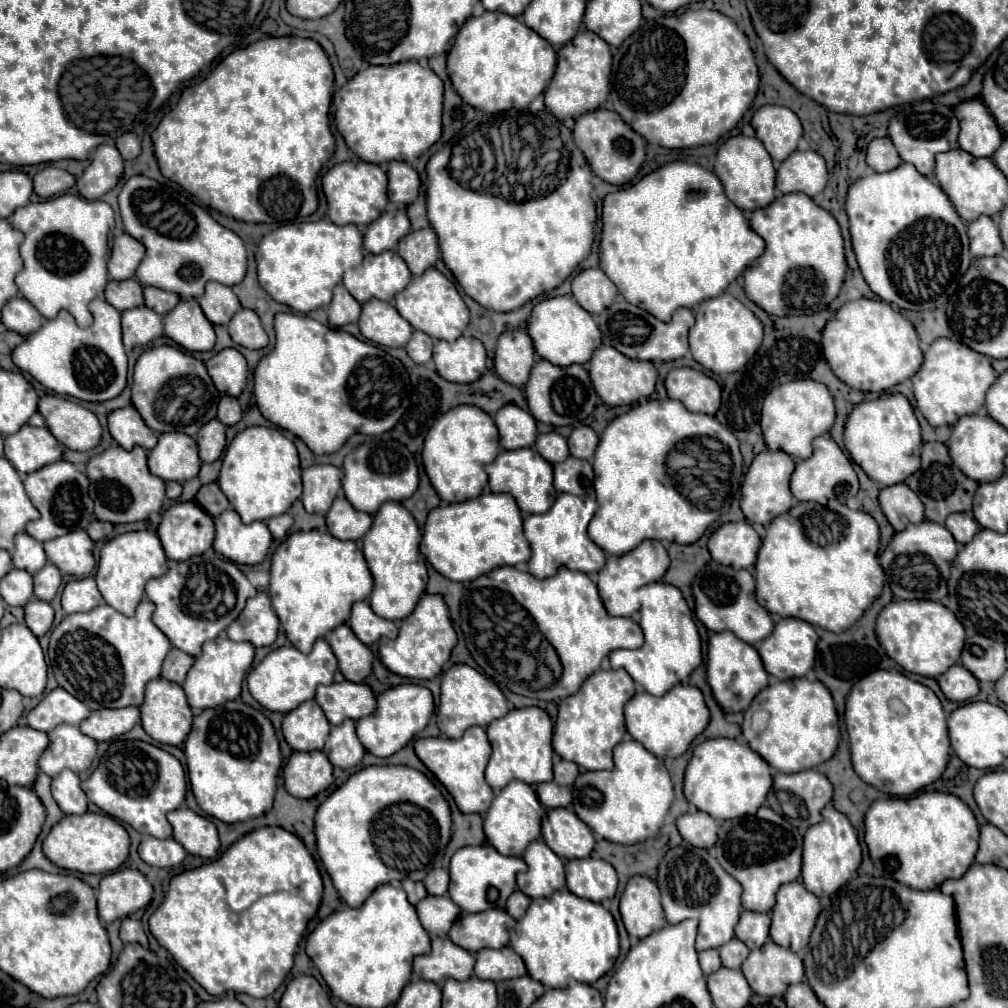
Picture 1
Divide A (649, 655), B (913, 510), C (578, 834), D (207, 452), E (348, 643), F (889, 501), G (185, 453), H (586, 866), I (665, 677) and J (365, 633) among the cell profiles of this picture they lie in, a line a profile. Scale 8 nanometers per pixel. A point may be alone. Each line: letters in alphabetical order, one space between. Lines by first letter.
A I
B F
C
D
E
G
H
J

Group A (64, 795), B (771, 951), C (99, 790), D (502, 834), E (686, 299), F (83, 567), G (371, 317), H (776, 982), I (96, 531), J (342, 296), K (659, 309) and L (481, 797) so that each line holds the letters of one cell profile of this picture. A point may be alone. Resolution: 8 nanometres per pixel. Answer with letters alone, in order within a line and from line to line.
A
B H
C
D
E K
F
G
I
J
L

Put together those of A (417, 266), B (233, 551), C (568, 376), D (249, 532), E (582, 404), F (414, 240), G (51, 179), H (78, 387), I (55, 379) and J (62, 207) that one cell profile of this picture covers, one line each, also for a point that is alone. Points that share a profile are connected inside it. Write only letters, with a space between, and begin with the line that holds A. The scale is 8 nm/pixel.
A F
B D
C E
G
H I
J

